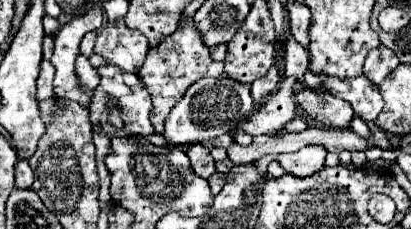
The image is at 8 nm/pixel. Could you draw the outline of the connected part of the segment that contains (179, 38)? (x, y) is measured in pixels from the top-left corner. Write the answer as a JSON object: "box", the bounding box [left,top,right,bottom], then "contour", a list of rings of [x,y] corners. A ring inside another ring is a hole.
{"box":[139,24,225,134],"contour":[[[187,24],[187,26],[179,28],[175,34],[165,38],[159,46],[149,50],[147,60],[145,60],[143,68],[139,70],[139,78],[147,86],[151,98],[153,98],[151,122],[155,124],[155,132],[157,134],[163,132],[163,122],[165,122],[167,114],[181,100],[185,90],[193,82],[197,82],[199,78],[205,78],[205,76],[223,78],[225,70],[223,70],[223,62],[213,62],[213,58],[209,54],[209,48],[205,48],[199,32],[195,30],[193,24]]]}

